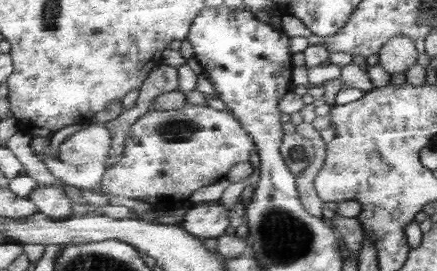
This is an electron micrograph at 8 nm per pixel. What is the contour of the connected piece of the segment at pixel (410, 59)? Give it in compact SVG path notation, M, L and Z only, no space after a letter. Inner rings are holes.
M397 34L382 49L379 63L390 75L395 73L406 75L407 71L419 61L419 55L421 53L417 51L417 43L410 35Z

